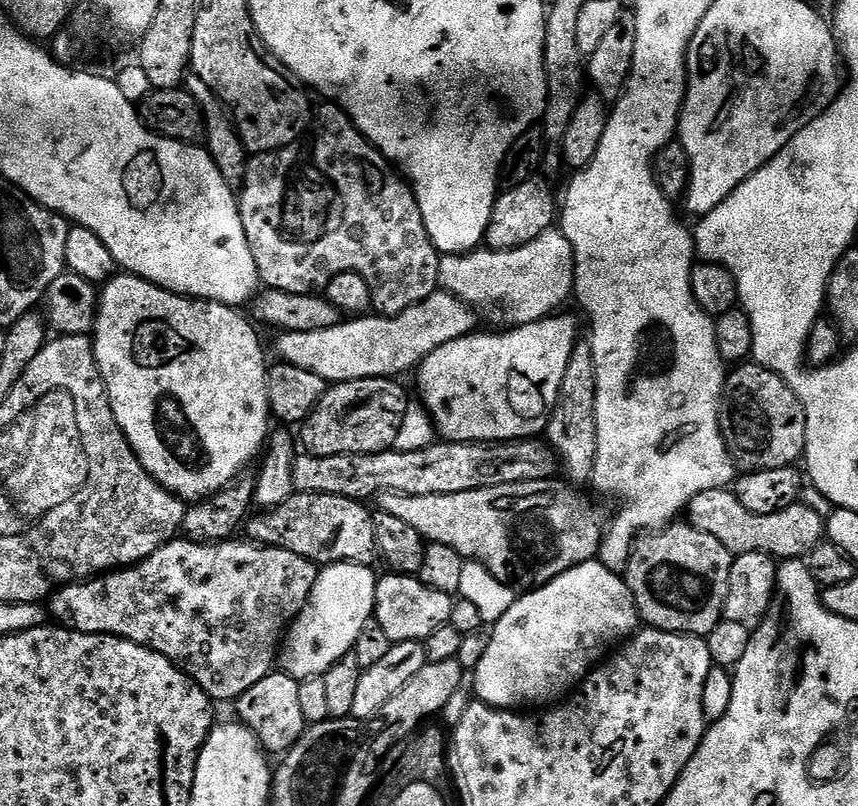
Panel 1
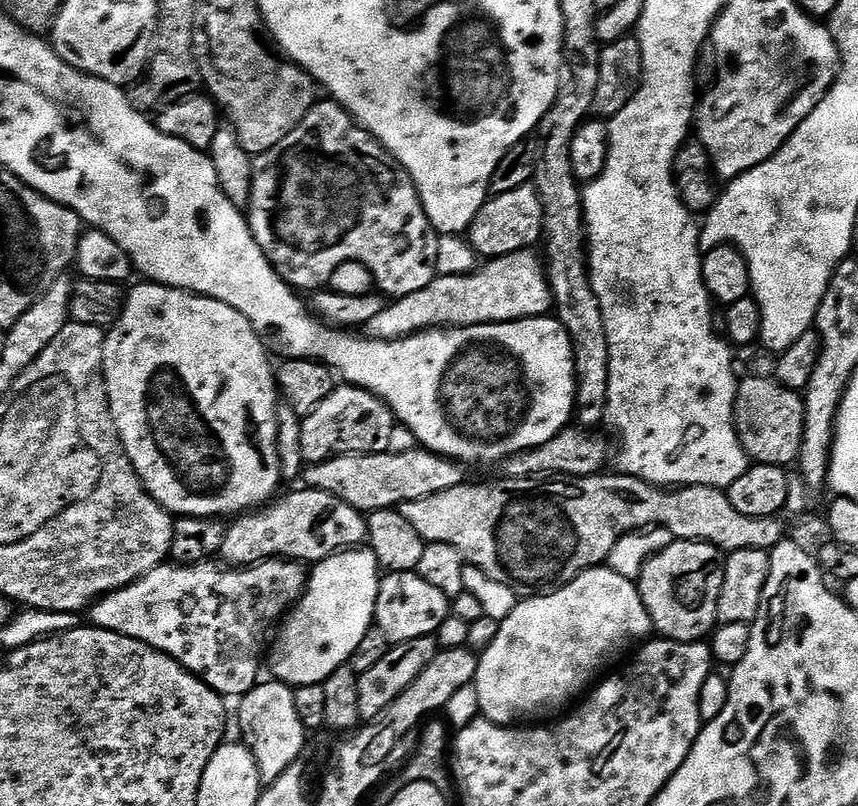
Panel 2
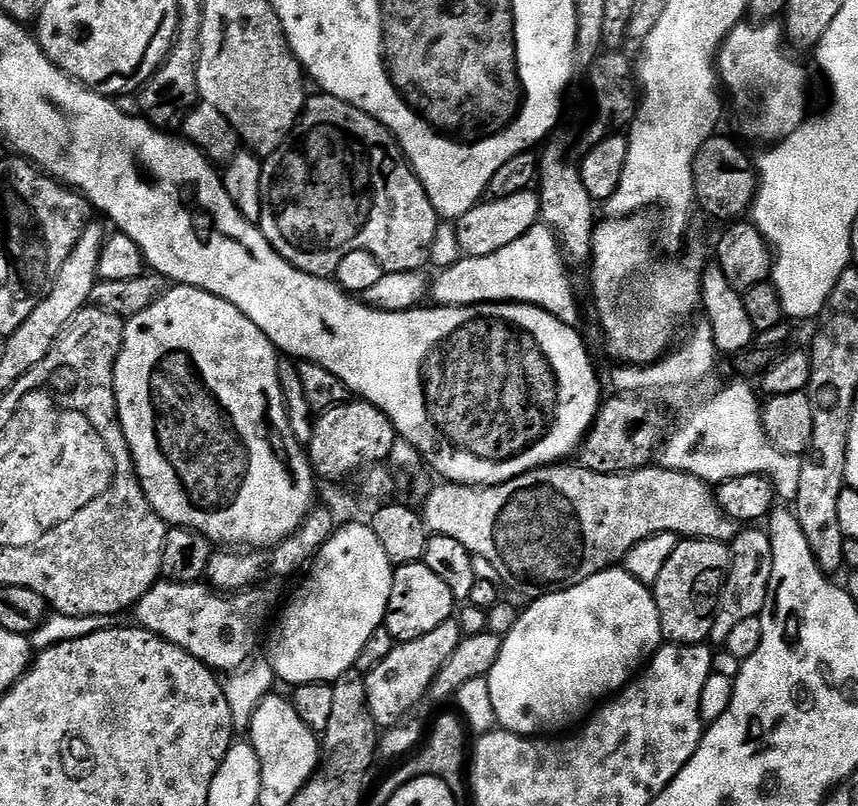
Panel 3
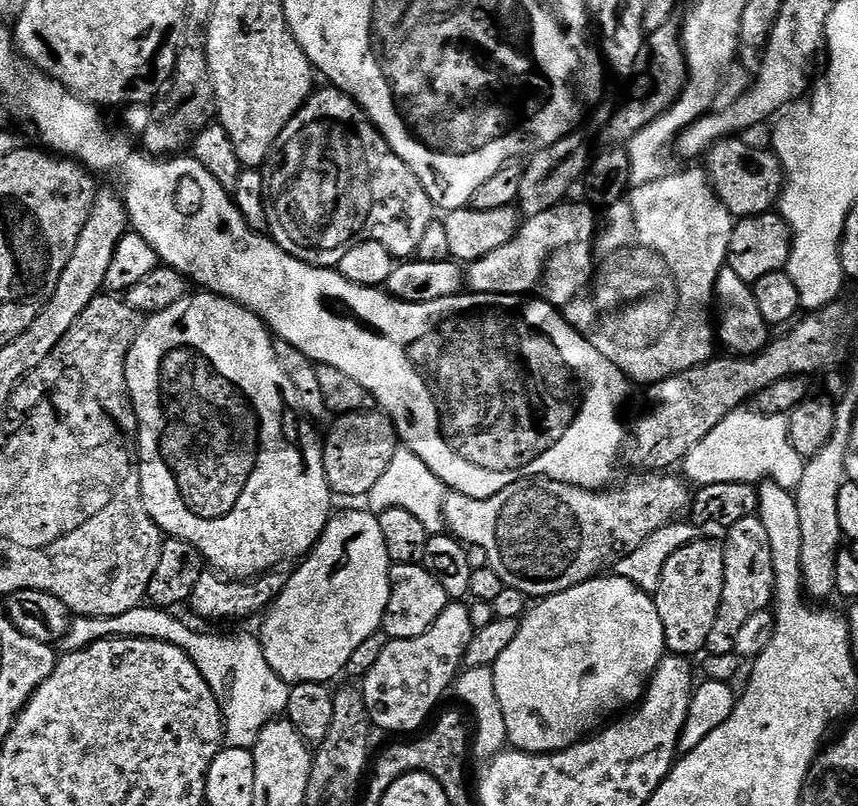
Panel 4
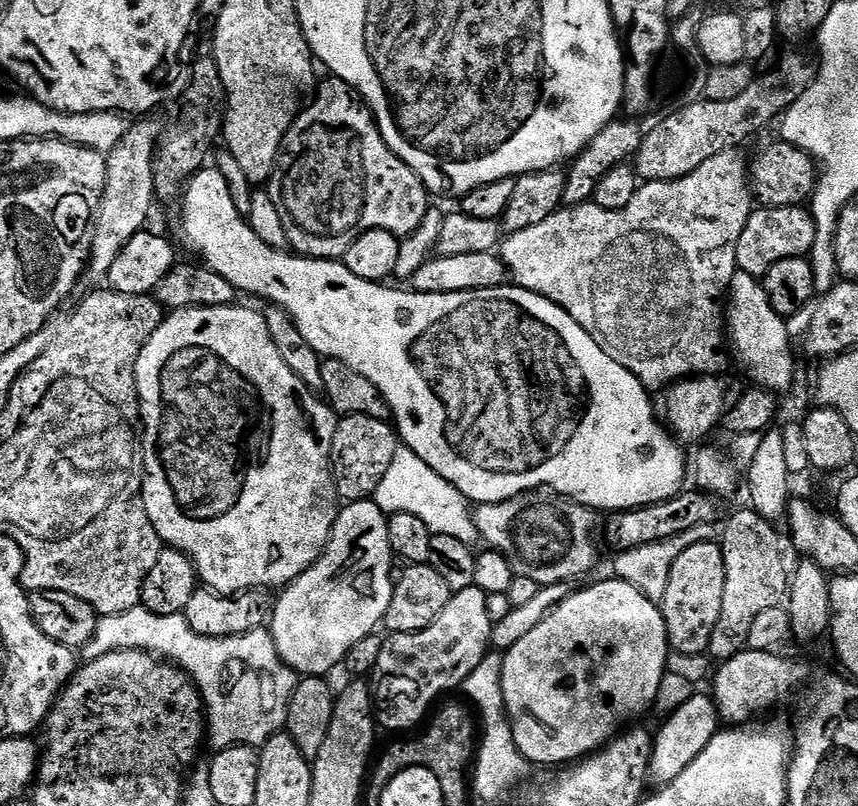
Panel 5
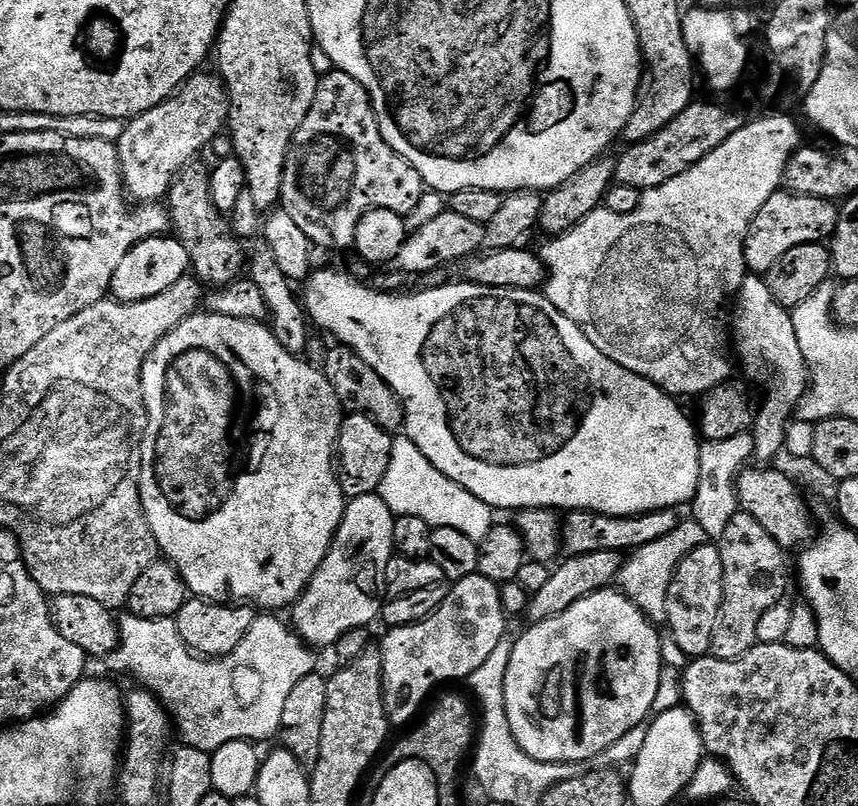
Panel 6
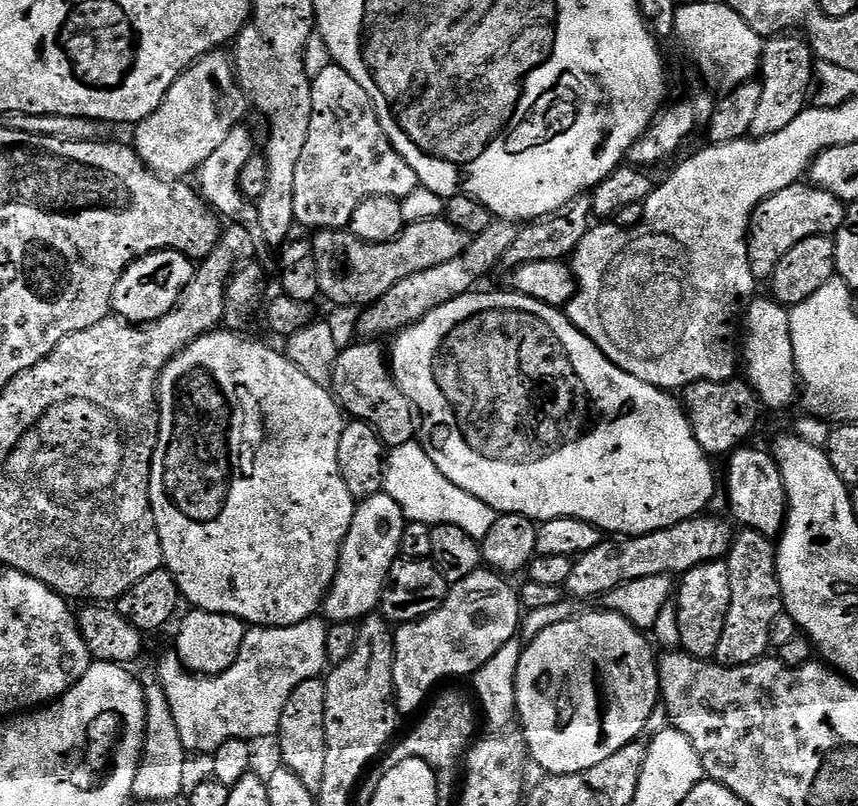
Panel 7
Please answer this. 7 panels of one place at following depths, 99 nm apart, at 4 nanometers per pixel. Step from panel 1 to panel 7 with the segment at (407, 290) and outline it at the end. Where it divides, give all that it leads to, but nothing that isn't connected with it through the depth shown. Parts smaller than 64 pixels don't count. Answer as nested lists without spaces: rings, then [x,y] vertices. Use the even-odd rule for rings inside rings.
[[[329,62],[322,74],[311,77],[312,113],[306,142],[300,151],[300,160],[294,170],[294,214],[296,224],[313,224],[313,229],[323,230],[351,225],[354,210],[369,195],[403,198],[418,187],[414,170],[398,154],[382,130],[370,94],[362,90],[355,77],[340,64]]]

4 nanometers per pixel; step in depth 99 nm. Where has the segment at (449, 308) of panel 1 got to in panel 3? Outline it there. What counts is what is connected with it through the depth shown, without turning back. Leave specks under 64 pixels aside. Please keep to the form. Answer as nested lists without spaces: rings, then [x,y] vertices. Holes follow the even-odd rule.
[[[537,222],[522,238],[510,242],[510,246],[482,258],[464,256],[457,264],[443,269],[440,277],[431,281],[430,296],[448,310],[475,304],[532,304],[564,324],[576,326],[580,308],[576,305],[576,292],[568,271],[569,265],[556,236],[543,223]]]

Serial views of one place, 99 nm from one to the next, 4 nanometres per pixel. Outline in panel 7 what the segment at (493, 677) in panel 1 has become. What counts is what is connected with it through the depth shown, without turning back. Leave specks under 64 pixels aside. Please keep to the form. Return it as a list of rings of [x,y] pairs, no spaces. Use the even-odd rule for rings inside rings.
[[[599,611],[585,616],[576,614],[571,620],[542,630],[542,634],[527,641],[518,662],[515,715],[528,744],[529,757],[554,776],[589,770],[622,750],[641,735],[661,699],[658,660],[652,657],[652,648],[644,637],[647,635],[626,618]]]

